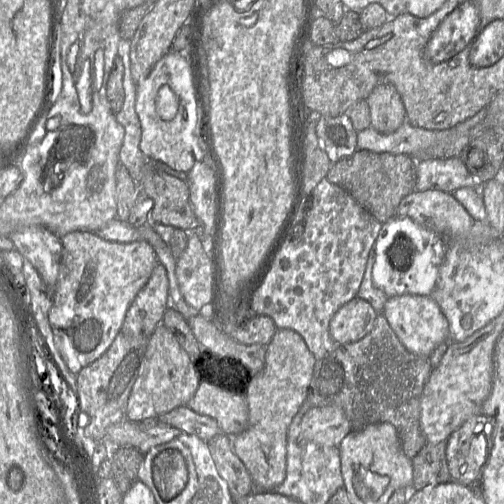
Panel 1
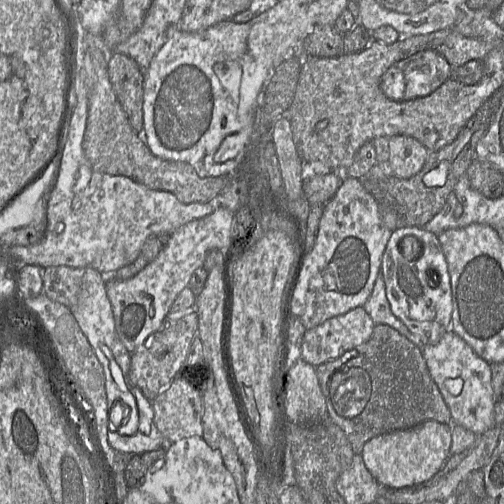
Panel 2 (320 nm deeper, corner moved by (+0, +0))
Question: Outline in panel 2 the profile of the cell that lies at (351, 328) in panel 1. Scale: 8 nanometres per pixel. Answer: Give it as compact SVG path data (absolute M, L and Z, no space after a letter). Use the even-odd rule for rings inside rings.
M363 306L354 308L345 314L332 317L305 332L301 344L302 359L315 368L335 360L345 352L364 344L371 337L375 325Z

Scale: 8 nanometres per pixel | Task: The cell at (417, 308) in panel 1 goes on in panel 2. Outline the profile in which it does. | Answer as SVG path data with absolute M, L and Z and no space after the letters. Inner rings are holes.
M453 330L446 332L437 344L423 345L421 351L429 373L451 412L453 424L477 436L495 427L494 407L497 398L493 391L490 363L479 357Z

